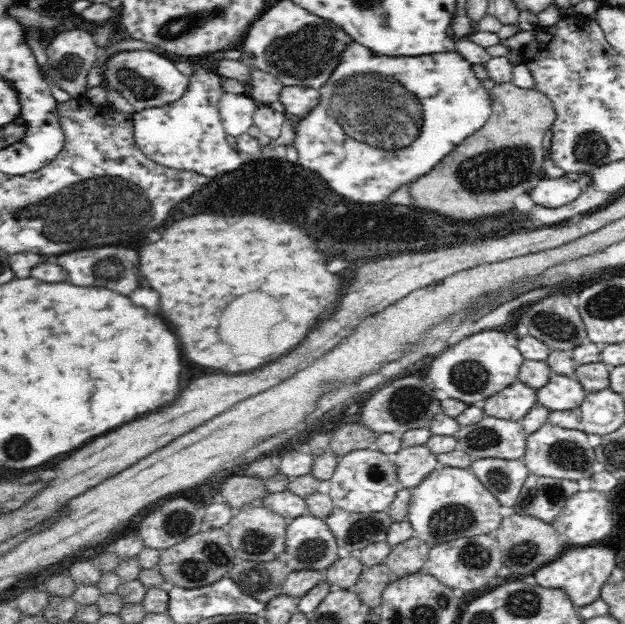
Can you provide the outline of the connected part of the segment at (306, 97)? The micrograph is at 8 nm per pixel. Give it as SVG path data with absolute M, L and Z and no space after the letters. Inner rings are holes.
M285 86L280 94L280 103L296 119L305 117L310 111L318 108L320 92L307 86Z

